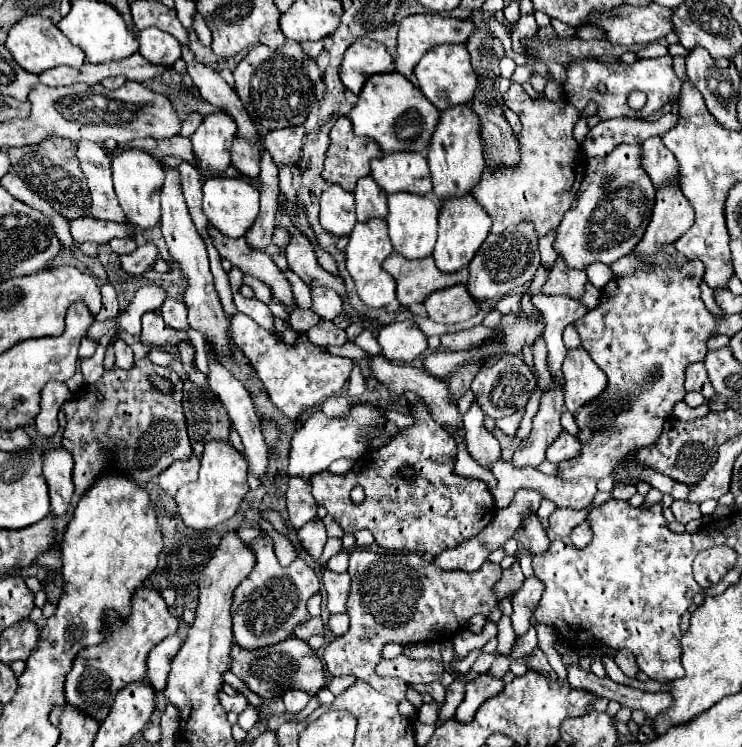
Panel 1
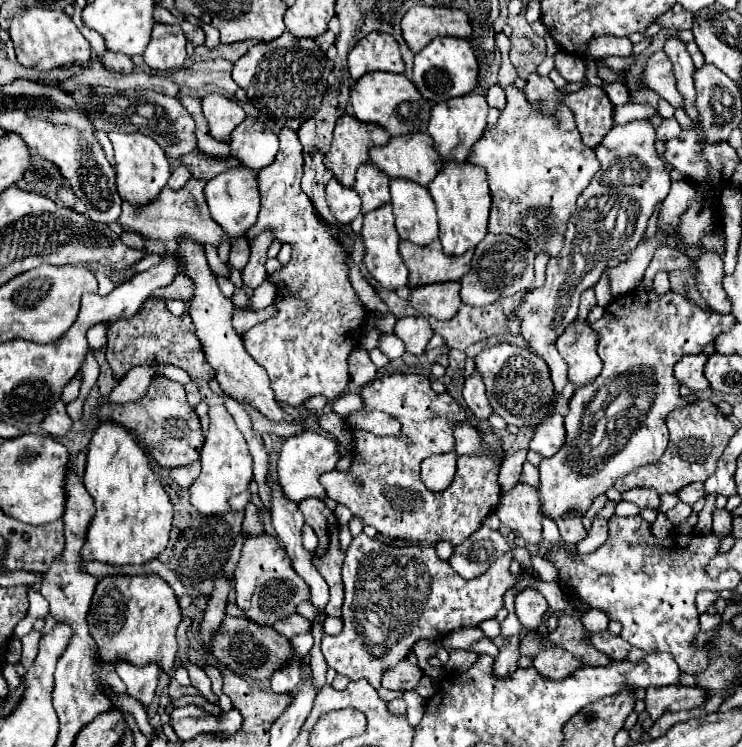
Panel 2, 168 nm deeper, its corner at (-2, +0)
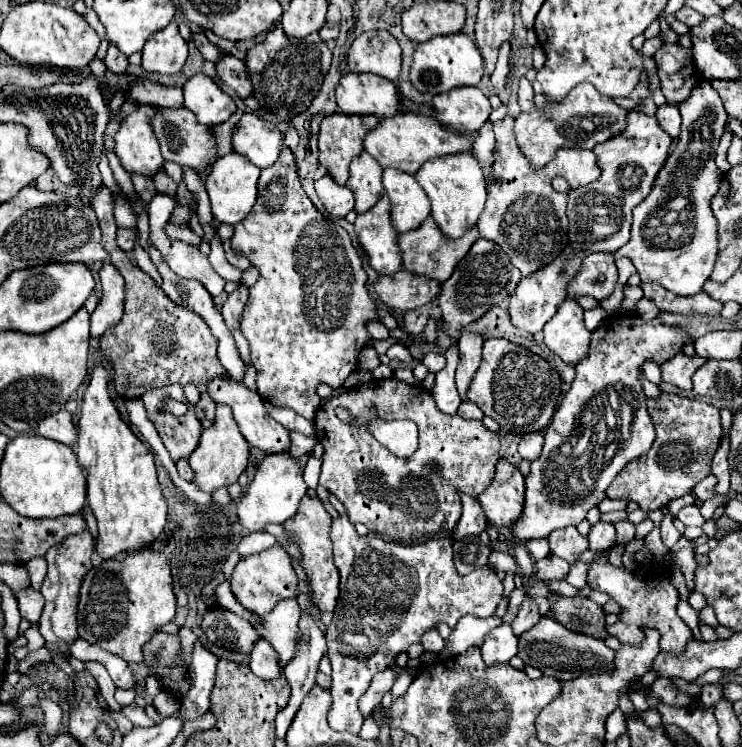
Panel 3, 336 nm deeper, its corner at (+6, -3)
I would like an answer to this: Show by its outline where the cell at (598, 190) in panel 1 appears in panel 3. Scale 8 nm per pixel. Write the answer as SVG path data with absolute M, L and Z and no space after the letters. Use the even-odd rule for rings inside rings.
M630 111L626 117L626 127L620 135L614 135L612 139L608 139L606 143L598 143L592 151L596 155L598 167L602 169L600 177L584 187L572 189L570 197L568 197L568 243L564 247L564 251L546 267L542 267L540 271L522 277L512 299L508 305L508 313L510 313L510 321L514 327L528 331L532 335L536 335L538 331L544 329L544 325L558 313L558 307L564 303L564 299L568 297L568 285L572 283L572 279L576 277L576 273L582 269L582 261L592 255L592 253L616 253L622 245L628 243L630 239L630 225L632 225L632 209L636 205L640 205L652 191L652 185L658 177L660 167L666 161L666 151L670 145L670 135L664 135L664 131L658 127L656 117L652 115L644 115L644 113L636 113Z

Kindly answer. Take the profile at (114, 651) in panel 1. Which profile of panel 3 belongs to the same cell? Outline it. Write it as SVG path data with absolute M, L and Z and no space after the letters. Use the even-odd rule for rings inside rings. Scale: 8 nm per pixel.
M136 551L126 555L122 561L102 561L100 567L94 567L84 577L80 589L80 603L78 603L78 635L92 645L100 645L114 655L120 655L126 661L144 663L144 645L156 635L158 627L168 625L174 619L176 611L176 597L172 591L172 577L170 565L162 553L154 551Z

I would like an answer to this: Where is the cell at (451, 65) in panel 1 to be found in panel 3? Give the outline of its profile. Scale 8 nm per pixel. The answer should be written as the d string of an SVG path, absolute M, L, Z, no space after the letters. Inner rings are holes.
M464 33L432 37L424 43L416 45L412 67L410 67L410 83L422 95L440 95L456 87L476 87L484 75L484 61L480 51L476 49L474 41L468 39Z

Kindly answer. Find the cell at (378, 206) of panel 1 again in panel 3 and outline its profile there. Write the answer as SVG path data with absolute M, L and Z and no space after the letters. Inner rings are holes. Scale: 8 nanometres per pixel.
M366 151L360 153L356 159L352 159L350 179L346 185L356 197L356 205L354 205L356 213L368 211L384 195L380 177L382 177L382 167Z

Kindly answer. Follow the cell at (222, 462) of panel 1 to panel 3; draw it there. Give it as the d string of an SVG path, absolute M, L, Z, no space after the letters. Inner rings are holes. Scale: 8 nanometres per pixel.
M218 405L214 427L202 431L198 449L188 459L190 467L194 471L194 481L192 483L200 491L206 491L206 493L214 493L216 489L220 489L224 485L236 483L238 477L244 473L244 469L248 465L248 453L250 453L250 447L246 443L246 439L242 437L240 429L238 429L238 425L232 417L230 407L228 405Z

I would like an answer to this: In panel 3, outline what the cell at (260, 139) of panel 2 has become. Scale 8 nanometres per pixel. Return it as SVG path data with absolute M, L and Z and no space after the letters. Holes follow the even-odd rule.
M244 113L232 131L232 151L260 169L276 163L280 147L282 133L254 113Z

